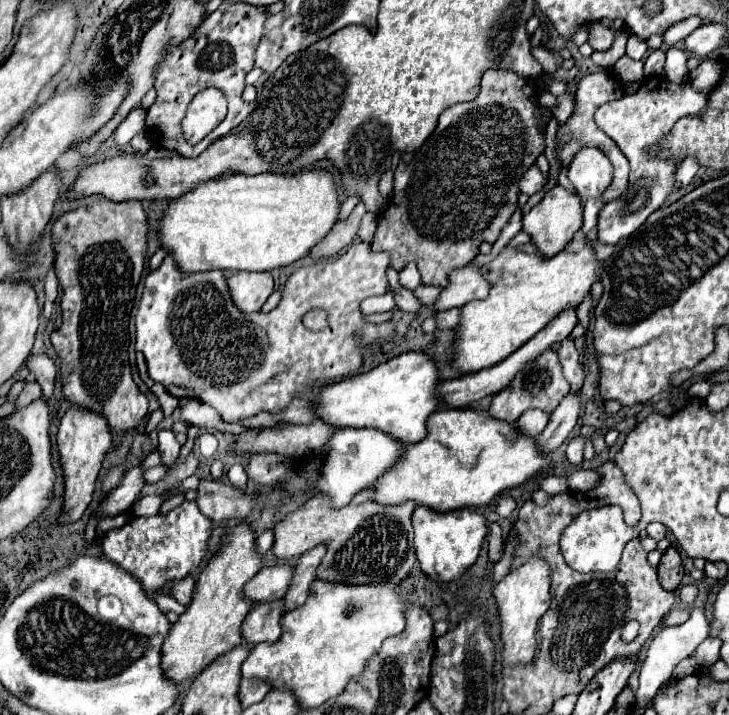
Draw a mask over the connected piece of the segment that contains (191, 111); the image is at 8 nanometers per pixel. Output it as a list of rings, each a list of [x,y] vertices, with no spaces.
[[[210,87],[200,91],[188,105],[182,121],[188,143],[202,141],[227,115],[227,100],[220,89]]]

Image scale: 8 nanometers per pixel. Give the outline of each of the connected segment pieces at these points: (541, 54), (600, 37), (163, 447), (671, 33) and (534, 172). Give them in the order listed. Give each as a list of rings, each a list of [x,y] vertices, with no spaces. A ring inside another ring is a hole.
[[[544,46],[533,47],[532,55],[541,64],[546,73],[552,74],[557,70],[558,67],[553,53],[544,48]]]
[[[592,23],[588,25],[588,43],[592,45],[594,51],[608,51],[614,43],[614,31],[610,27],[604,27],[602,23]]]
[[[170,429],[158,431],[158,451],[162,455],[164,465],[172,465],[176,461],[178,451],[180,451],[180,443],[176,441],[176,437]]]
[[[688,17],[688,19],[684,19],[684,21],[674,23],[674,25],[664,33],[664,45],[666,45],[666,47],[676,45],[676,43],[682,41],[682,39],[692,31],[692,29],[700,27],[702,23],[704,23],[702,17]]]
[[[532,165],[532,167],[524,173],[524,177],[520,179],[520,191],[532,197],[532,195],[536,195],[536,193],[544,191],[546,183],[548,183],[546,175],[544,175],[536,165]]]

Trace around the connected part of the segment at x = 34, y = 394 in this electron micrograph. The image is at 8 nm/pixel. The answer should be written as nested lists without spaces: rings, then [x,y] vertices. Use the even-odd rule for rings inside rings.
[[[28,381],[28,383],[24,385],[24,389],[22,389],[22,393],[20,393],[18,399],[16,399],[16,407],[22,407],[22,405],[26,405],[26,403],[30,403],[32,399],[38,399],[38,397],[42,397],[40,385],[38,385],[36,381]]]

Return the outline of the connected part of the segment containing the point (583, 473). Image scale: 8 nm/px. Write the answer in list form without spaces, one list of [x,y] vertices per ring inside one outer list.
[[[578,469],[568,477],[568,483],[572,491],[590,491],[600,483],[600,473],[596,469]]]

